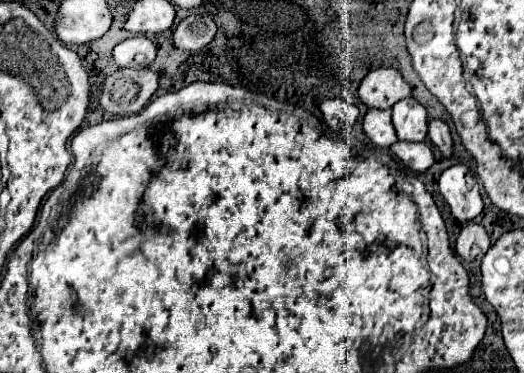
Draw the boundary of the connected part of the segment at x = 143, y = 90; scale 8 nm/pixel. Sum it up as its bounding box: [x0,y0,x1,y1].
[101,68,159,116]

